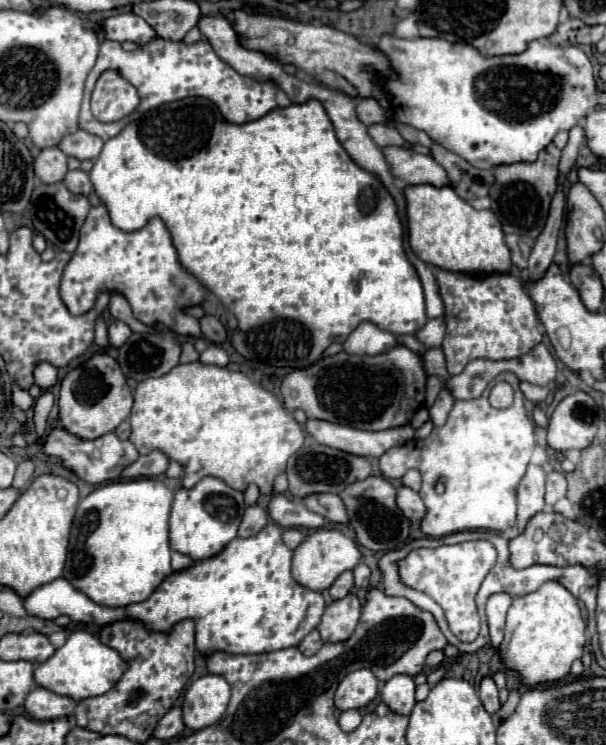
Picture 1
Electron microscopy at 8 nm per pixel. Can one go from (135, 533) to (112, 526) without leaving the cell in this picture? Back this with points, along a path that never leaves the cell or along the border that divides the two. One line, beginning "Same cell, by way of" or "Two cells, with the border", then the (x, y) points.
Same cell, by way of (114, 523)

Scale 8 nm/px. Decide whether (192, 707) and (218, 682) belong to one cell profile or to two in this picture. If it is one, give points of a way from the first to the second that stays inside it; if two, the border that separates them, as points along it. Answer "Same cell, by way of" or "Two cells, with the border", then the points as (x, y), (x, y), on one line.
Same cell, by way of (195, 697), (202, 682)

